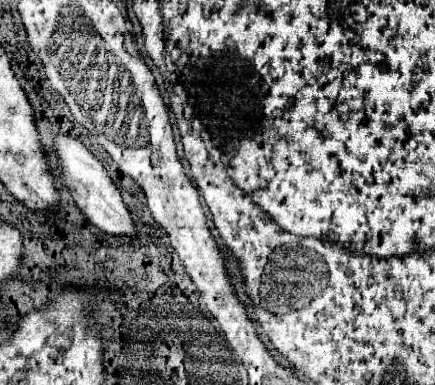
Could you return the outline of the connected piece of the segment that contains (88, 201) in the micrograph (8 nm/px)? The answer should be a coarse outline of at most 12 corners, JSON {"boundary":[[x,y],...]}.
{"boundary":[[68,134],[54,138],[86,218],[110,236],[136,238],[132,214],[106,168]]}

